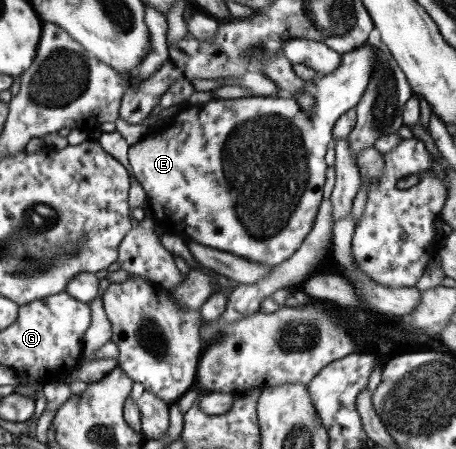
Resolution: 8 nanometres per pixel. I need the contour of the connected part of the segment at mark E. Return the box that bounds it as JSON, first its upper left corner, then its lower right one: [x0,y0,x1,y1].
[127,42,376,267]

